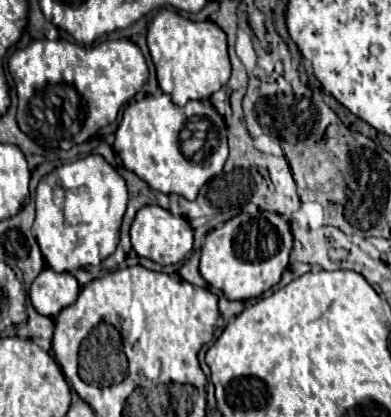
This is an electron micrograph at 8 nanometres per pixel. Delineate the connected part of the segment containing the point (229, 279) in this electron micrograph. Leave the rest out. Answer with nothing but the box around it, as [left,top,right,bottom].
[200,213,292,299]

